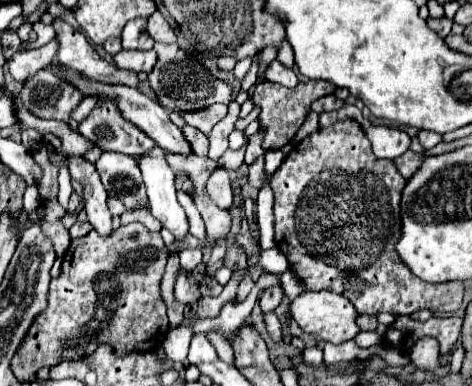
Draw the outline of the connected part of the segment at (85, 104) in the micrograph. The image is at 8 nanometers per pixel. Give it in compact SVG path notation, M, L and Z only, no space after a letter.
M86 96L86 98L78 104L78 108L74 110L72 122L74 122L74 124L80 124L82 120L86 120L86 116L90 114L90 110L96 106L96 100L98 100L98 98L94 98L94 96Z

